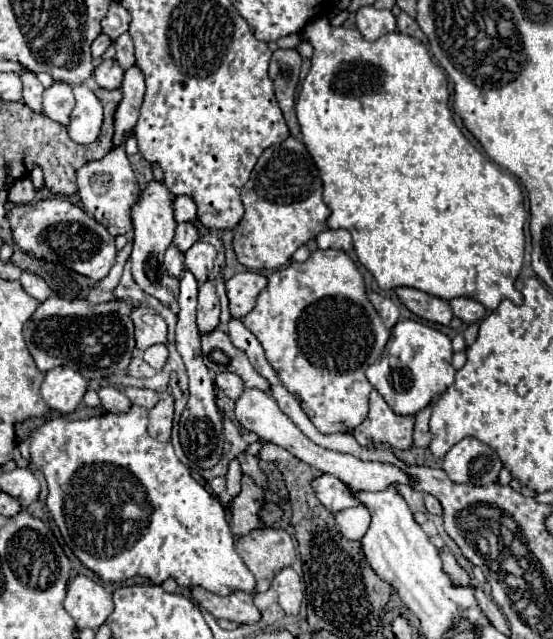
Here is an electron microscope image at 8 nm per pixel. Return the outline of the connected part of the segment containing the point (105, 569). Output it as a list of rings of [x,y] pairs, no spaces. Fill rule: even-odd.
[[[132,405],[130,411],[126,411],[126,413],[106,413],[106,415],[100,415],[100,417],[80,419],[80,421],[54,417],[54,419],[46,421],[42,427],[38,427],[30,433],[30,465],[28,465],[28,469],[30,471],[40,469],[44,473],[46,483],[48,483],[46,507],[48,507],[52,519],[56,521],[66,545],[72,549],[72,553],[80,559],[80,563],[84,567],[88,567],[92,573],[96,573],[106,583],[122,583],[122,581],[128,581],[132,577],[142,577],[142,579],[150,581],[152,585],[160,585],[168,577],[174,577],[180,587],[198,585],[198,587],[204,587],[204,589],[208,589],[216,595],[230,595],[236,589],[240,589],[240,591],[246,591],[246,593],[254,595],[254,585],[256,585],[254,575],[242,563],[242,559],[238,557],[238,553],[234,549],[234,537],[232,537],[232,531],[226,523],[224,507],[220,505],[220,501],[214,495],[210,495],[200,483],[196,483],[192,479],[188,467],[184,467],[180,463],[180,459],[176,457],[172,443],[160,443],[160,441],[152,439],[146,433],[146,427],[148,427],[148,409]]]

